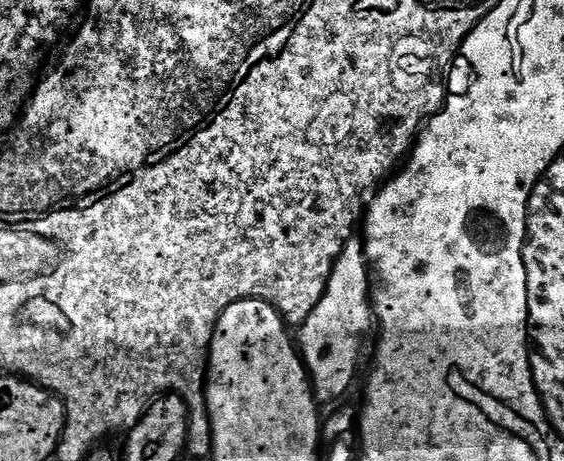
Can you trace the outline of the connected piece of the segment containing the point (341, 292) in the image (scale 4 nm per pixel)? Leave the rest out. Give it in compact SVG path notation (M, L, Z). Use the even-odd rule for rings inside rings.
M354 237L343 249L339 261L335 261L319 305L315 305L311 317L300 324L298 331L301 332L296 332L295 342L300 357L309 370L313 392L322 404L343 398L353 387L365 338L368 337L369 330L374 330L375 327L369 279L371 283L371 264L365 258L362 240Z

